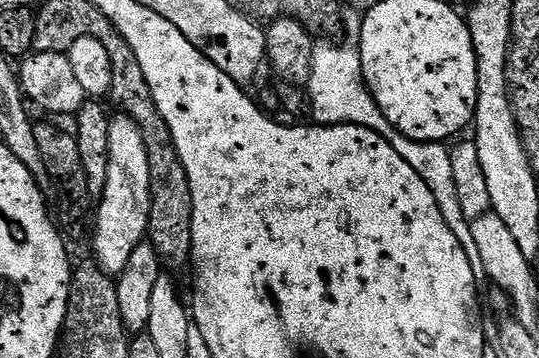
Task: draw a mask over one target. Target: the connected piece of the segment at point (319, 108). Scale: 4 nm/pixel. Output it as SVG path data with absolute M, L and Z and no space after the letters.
M334 42L323 44L326 44L323 48L321 45L314 49L312 78L308 85L308 108L312 116L314 112L313 123L318 126L324 124L364 126L380 134L380 138L384 138L384 142L388 142L388 146L392 146L392 150L396 150L396 154L400 154L400 158L404 158L404 162L408 162L408 166L412 166L412 170L416 170L416 174L424 178L428 190L432 190L432 198L436 198L436 206L440 206L440 214L444 214L444 222L448 222L452 234L456 234L456 242L464 246L464 254L473 257L476 242L472 239L470 221L467 220L464 210L460 210L460 198L456 198L456 180L452 178L450 148L442 142L413 140L393 128L388 118L384 118L370 89L366 87L366 79L362 73L362 59L357 47L337 48Z

